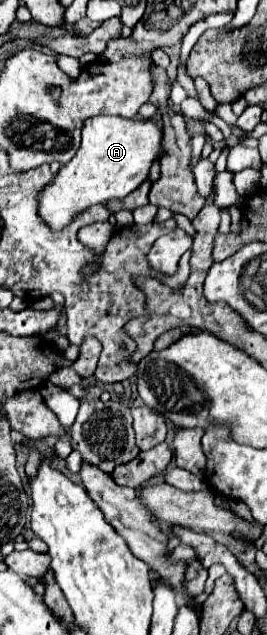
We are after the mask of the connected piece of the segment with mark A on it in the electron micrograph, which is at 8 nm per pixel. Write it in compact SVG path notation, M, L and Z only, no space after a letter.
M100 115L100 117L90 117L84 121L82 127L82 145L78 153L72 157L70 163L66 163L58 175L52 179L48 187L40 193L40 217L52 227L52 229L62 229L66 227L76 213L98 205L98 203L108 203L112 199L124 199L136 187L140 187L142 181L148 179L150 167L154 161L158 161L164 155L162 147L162 127L156 125L152 119L122 119L122 117L110 117L110 115Z

